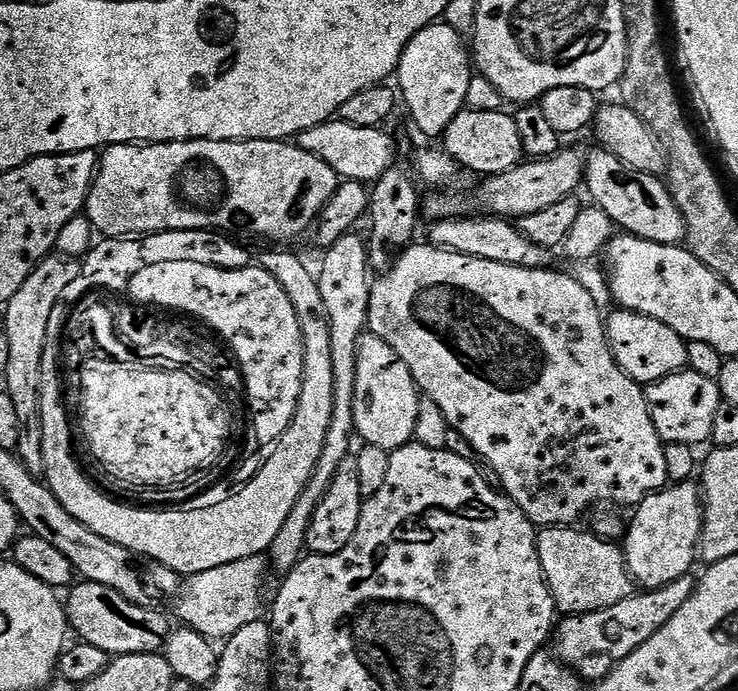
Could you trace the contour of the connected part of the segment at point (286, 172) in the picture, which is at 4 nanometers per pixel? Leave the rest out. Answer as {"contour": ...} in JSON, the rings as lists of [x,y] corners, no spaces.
{"contour":[[[179,140],[178,142],[166,142],[165,144],[112,144],[109,148],[103,149],[102,155],[98,160],[96,169],[96,177],[92,179],[92,189],[88,195],[86,205],[86,215],[93,229],[101,237],[141,237],[147,236],[153,232],[173,232],[174,230],[202,230],[203,228],[212,230],[229,230],[228,228],[244,228],[248,227],[256,236],[265,236],[268,240],[292,240],[295,236],[300,236],[304,231],[311,229],[316,223],[316,217],[320,215],[320,211],[326,206],[326,202],[334,194],[338,183],[338,177],[334,170],[330,170],[330,166],[326,166],[326,162],[322,162],[322,158],[314,158],[314,154],[310,154],[306,150],[300,148],[299,143],[285,142],[283,140]]]}

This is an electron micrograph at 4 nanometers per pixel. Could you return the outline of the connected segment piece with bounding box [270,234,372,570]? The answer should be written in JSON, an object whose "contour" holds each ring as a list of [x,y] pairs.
{"contour":[[[349,234],[338,238],[334,246],[323,253],[324,261],[318,267],[318,290],[322,290],[322,298],[326,301],[326,314],[330,326],[330,355],[334,366],[334,418],[330,418],[330,430],[326,434],[326,446],[322,446],[322,458],[318,458],[318,466],[298,502],[294,502],[294,510],[290,510],[290,518],[286,518],[282,530],[278,530],[278,538],[274,538],[270,549],[270,560],[283,570],[291,569],[300,563],[306,552],[304,539],[310,526],[310,518],[314,518],[314,510],[318,502],[326,494],[330,482],[334,482],[334,474],[338,466],[353,451],[352,440],[356,431],[354,422],[354,380],[358,370],[358,342],[368,328],[368,307],[372,293],[372,280],[368,266],[368,245],[363,235]]]}

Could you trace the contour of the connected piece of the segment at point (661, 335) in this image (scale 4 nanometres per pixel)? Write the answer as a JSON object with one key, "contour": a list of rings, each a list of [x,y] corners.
{"contour":[[[615,310],[607,313],[608,344],[612,347],[618,366],[630,379],[647,386],[675,372],[688,368],[688,341],[683,340],[666,322],[646,318],[646,314]]]}

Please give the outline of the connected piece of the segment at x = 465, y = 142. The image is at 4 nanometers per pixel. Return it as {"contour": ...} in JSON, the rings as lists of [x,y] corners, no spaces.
{"contour":[[[465,107],[444,129],[442,148],[449,158],[456,161],[461,169],[469,168],[477,172],[480,178],[497,176],[514,170],[525,159],[522,138],[518,138],[518,126],[515,115],[501,110],[470,110]]]}

